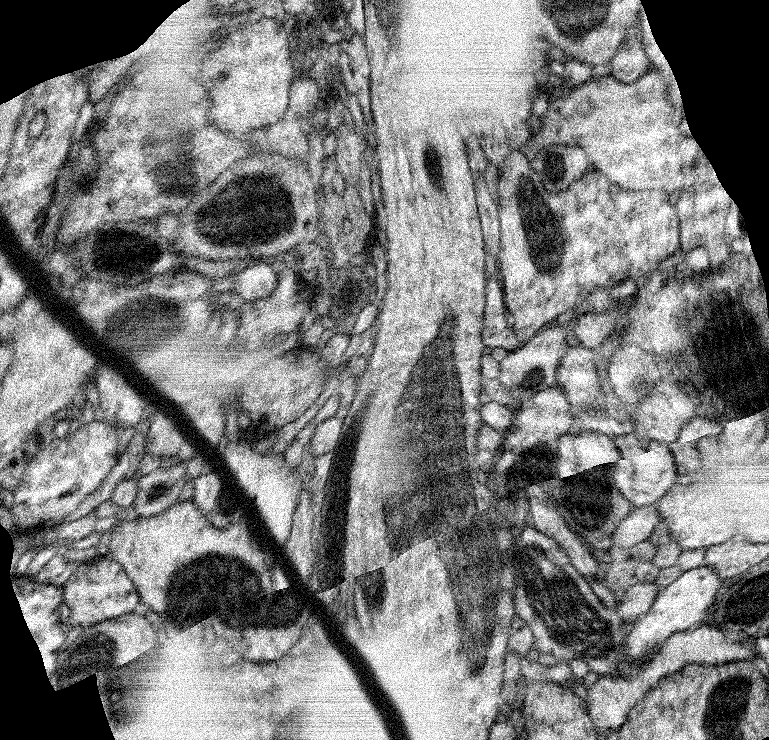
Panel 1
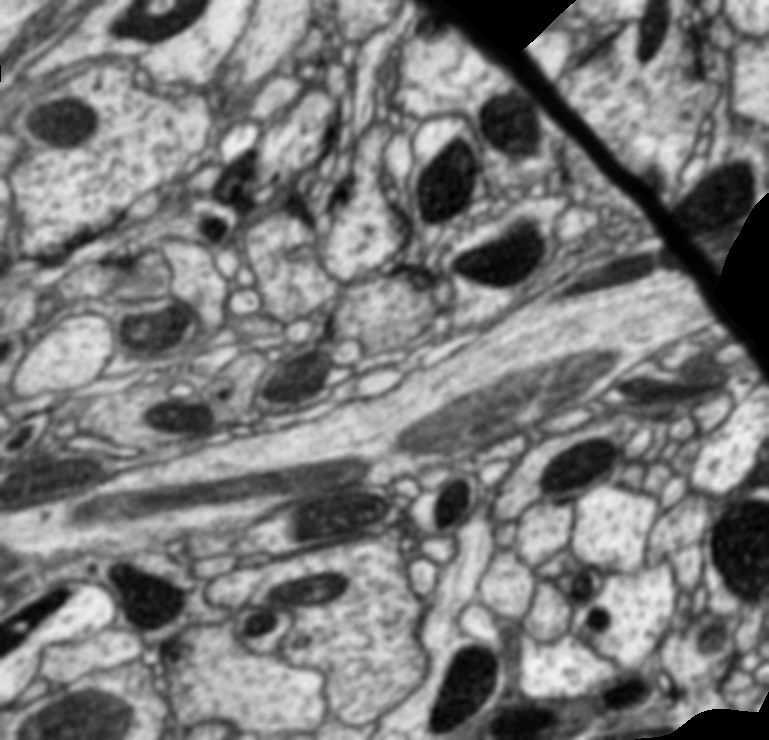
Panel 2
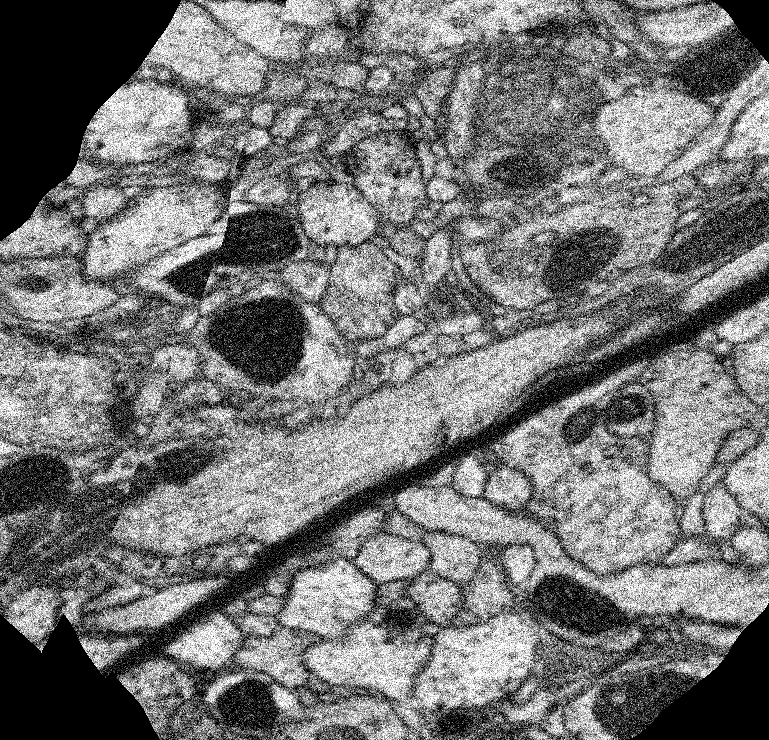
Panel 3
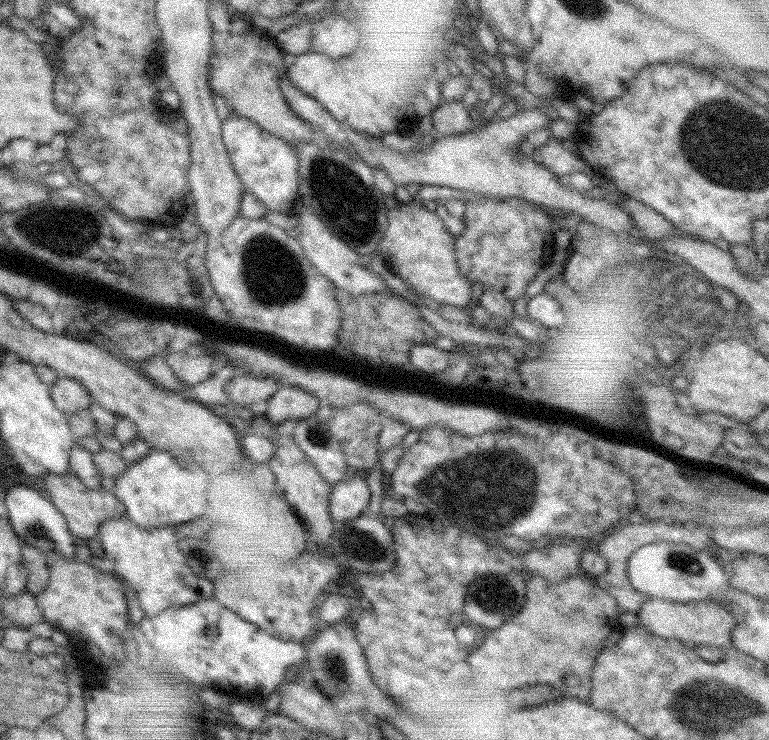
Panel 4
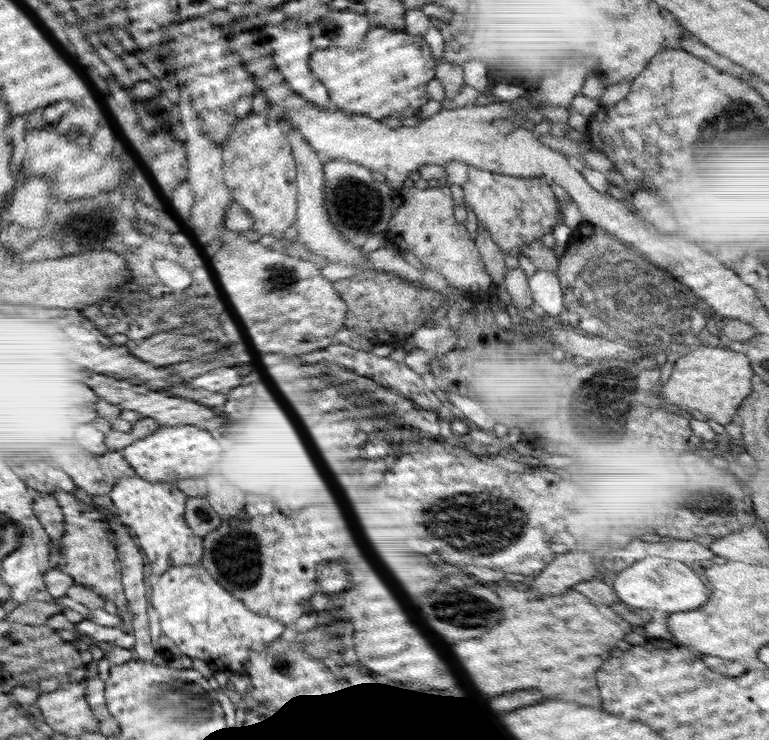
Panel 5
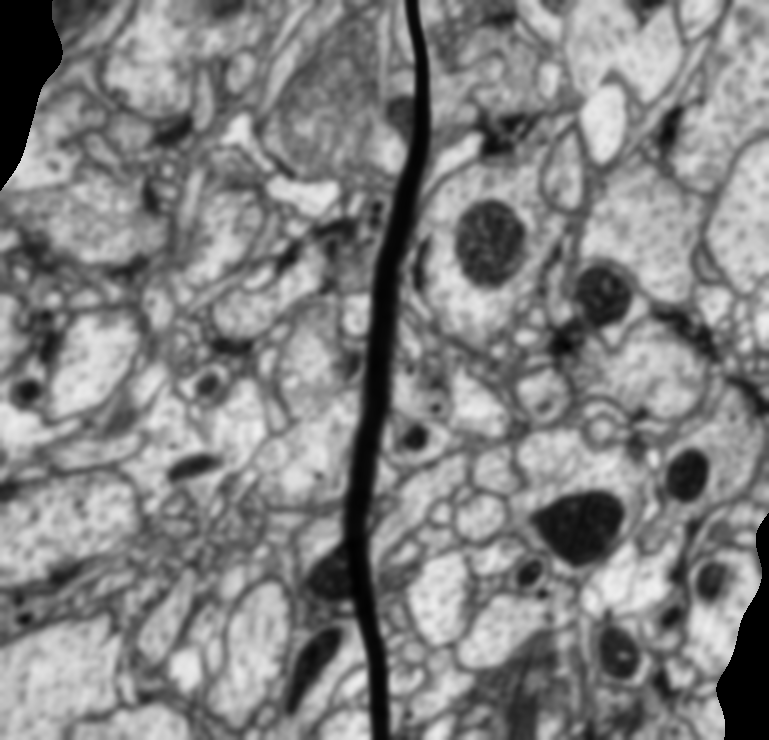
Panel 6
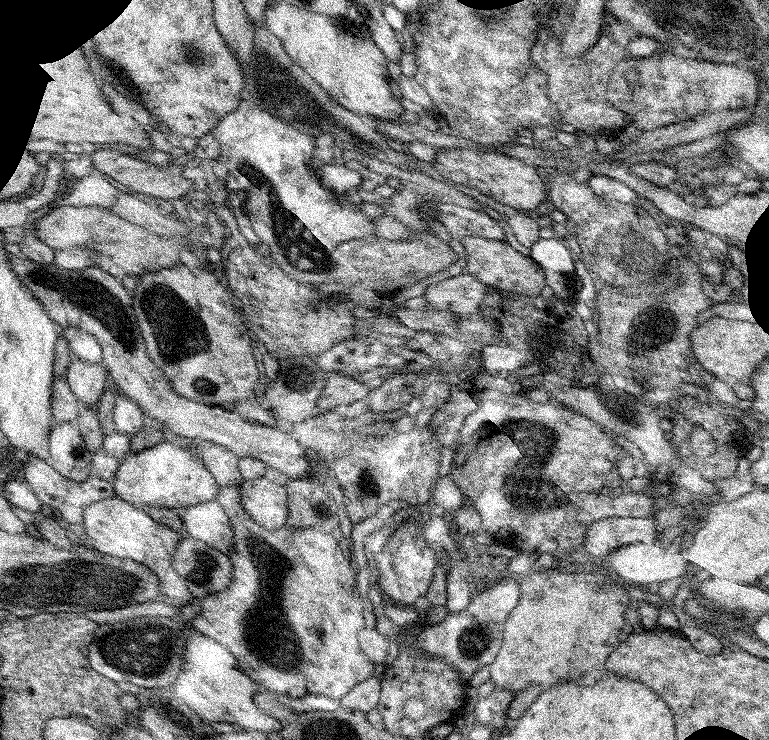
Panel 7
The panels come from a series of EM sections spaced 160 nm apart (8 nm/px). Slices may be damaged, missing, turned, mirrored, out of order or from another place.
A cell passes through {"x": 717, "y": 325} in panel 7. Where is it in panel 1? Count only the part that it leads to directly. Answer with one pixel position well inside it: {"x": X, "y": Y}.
{"x": 250, "y": 76}

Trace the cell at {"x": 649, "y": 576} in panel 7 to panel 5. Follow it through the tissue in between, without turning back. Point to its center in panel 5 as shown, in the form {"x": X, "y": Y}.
{"x": 659, "y": 584}

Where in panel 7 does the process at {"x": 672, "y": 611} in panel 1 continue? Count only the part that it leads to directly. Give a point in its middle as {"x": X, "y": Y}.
{"x": 17, "y": 360}

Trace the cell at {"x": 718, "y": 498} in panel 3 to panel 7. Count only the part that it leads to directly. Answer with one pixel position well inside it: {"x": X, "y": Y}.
{"x": 493, "y": 709}

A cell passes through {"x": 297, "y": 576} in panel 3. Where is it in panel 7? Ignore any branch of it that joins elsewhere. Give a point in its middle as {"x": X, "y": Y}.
{"x": 161, "y": 477}

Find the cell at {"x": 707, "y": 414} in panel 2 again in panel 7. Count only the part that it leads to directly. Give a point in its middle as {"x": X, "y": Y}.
{"x": 89, "y": 383}

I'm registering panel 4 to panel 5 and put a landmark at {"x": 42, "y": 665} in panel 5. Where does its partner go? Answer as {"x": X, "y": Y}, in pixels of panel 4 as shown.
{"x": 21, "y": 692}

